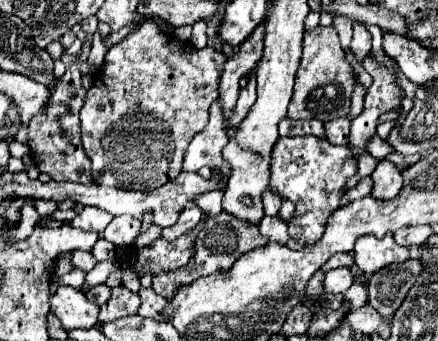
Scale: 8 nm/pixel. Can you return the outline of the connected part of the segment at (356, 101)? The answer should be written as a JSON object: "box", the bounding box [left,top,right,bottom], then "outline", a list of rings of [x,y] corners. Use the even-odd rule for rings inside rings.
{"box":[349,71,365,119],"outline":[[[353,71],[353,75],[355,75],[355,91],[353,91],[353,97],[351,97],[351,113],[349,113],[351,119],[355,119],[357,115],[361,115],[363,101],[365,101],[365,89],[359,85],[355,71]]]}

